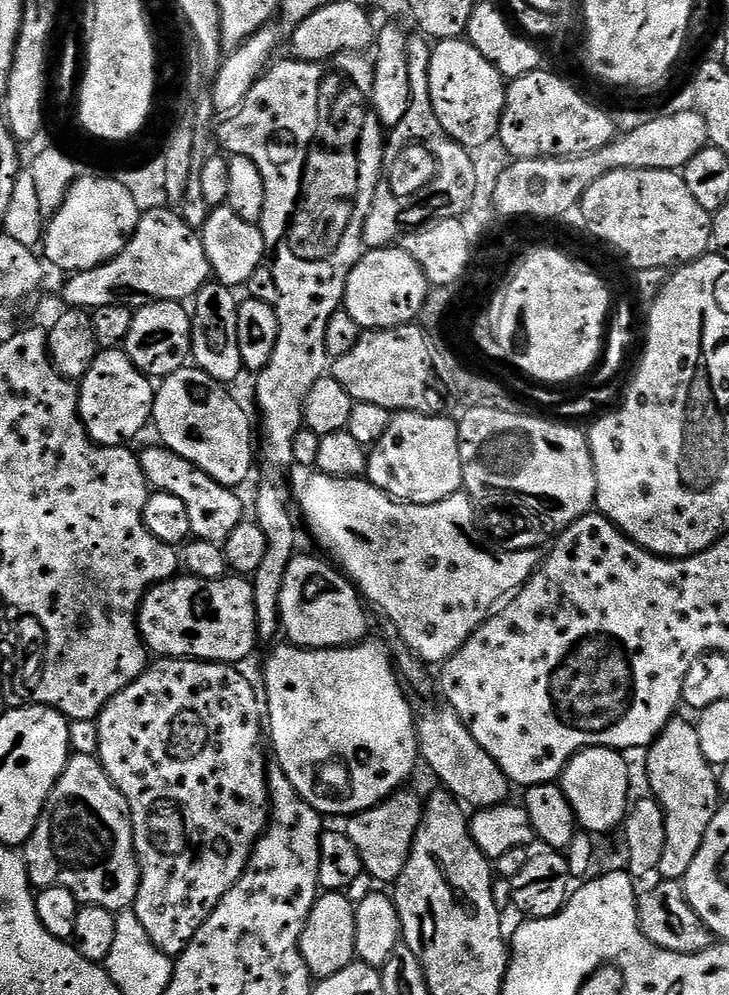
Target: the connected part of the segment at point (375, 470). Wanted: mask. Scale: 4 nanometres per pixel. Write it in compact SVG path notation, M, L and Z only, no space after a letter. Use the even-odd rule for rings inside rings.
M397 412L386 434L371 445L366 479L378 490L406 504L434 504L464 487L458 442L459 423L448 414L427 416L421 412Z

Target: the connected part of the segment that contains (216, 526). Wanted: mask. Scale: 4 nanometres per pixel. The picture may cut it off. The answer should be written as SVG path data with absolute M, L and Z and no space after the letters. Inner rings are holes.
M155 447L139 453L140 465L149 485L155 491L174 494L174 498L178 498L186 505L186 511L190 514L190 530L195 539L223 545L230 530L234 530L234 526L238 526L246 519L244 504L239 496L241 493L210 478L210 474L194 466L194 462L186 462L186 458L174 454L168 448Z

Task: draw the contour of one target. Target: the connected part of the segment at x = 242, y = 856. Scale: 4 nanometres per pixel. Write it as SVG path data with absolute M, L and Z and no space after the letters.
M160 658L155 661L126 690L114 694L110 702L100 711L95 721L95 751L100 757L100 764L106 774L114 782L114 786L126 798L128 817L132 819L132 837L136 847L136 860L140 863L140 889L136 895L134 911L138 922L142 922L146 934L150 934L150 942L158 946L160 952L173 958L186 950L186 946L198 934L198 930L210 918L210 914L226 898L226 894L236 885L238 878L246 870L252 847L264 834L268 826L268 766L264 760L266 752L266 720L262 715L262 700L258 688L251 684L240 673L239 667L231 664L213 664L206 660L174 660Z

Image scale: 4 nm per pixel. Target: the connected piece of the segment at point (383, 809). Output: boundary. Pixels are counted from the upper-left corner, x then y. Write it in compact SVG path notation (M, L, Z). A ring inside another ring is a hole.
M397 790L373 808L347 817L345 824L348 825L342 828L350 842L354 842L354 850L358 850L358 858L362 858L365 873L388 886L395 885L396 879L404 875L412 853L414 834L420 829L420 819L426 811L422 800L408 791Z

